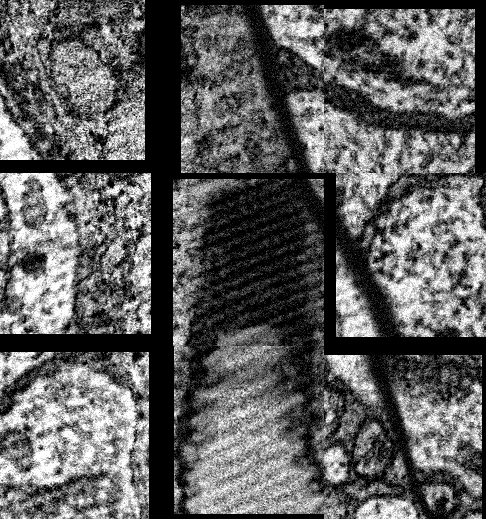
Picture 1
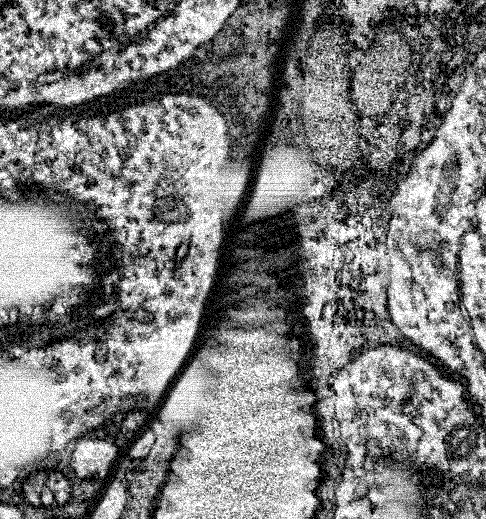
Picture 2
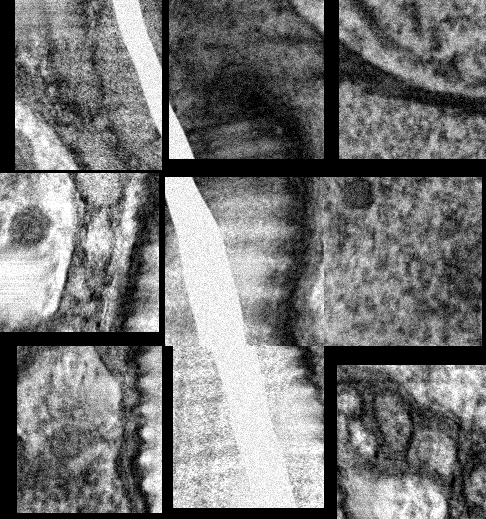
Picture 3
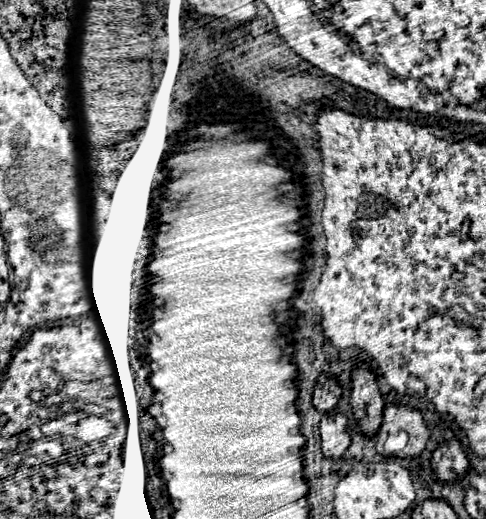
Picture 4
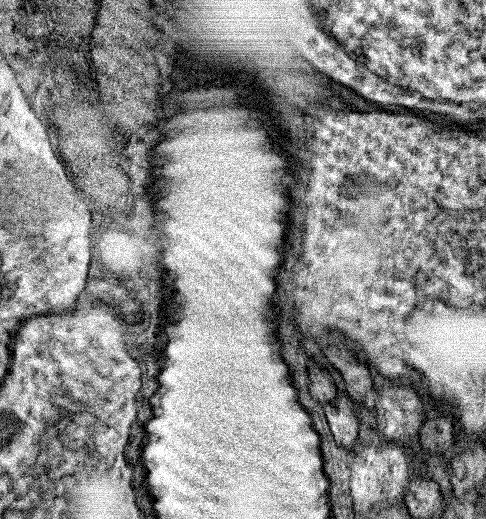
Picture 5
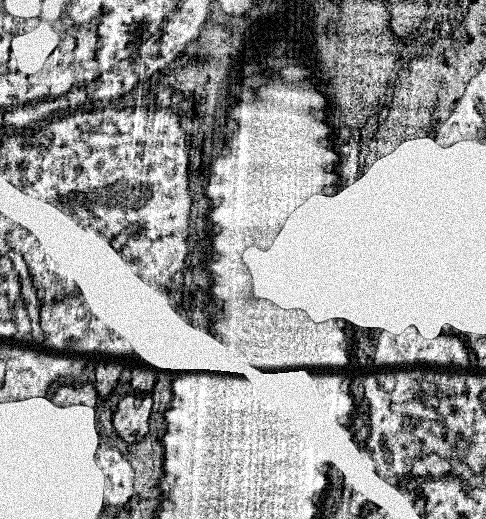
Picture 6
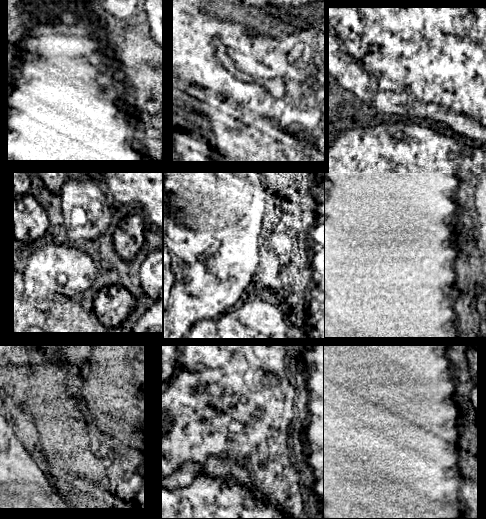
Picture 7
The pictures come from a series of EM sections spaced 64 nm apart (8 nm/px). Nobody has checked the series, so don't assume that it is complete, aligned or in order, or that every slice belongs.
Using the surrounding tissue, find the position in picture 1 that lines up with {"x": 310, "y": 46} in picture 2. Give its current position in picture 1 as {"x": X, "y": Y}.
{"x": 191, "y": 53}

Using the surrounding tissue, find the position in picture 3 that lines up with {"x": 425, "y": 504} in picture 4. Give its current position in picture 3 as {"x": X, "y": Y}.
{"x": 458, "y": 514}

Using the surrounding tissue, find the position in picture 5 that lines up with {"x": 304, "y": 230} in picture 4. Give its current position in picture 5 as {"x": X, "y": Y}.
{"x": 283, "y": 216}

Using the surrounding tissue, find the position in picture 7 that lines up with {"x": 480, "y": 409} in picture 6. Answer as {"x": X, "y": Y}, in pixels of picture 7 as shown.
{"x": 174, "y": 432}

